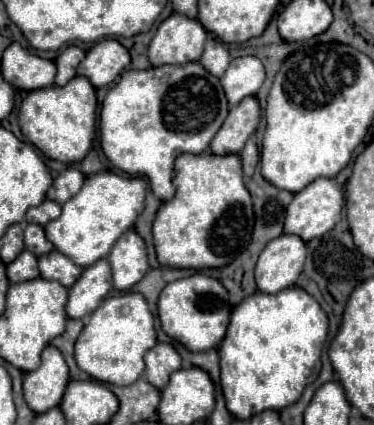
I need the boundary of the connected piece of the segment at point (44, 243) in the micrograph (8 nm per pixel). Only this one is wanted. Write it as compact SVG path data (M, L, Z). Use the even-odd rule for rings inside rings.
M28 224L24 228L24 242L26 242L26 250L30 250L34 256L42 256L54 250L54 246L48 242L44 234L44 228L38 224Z

